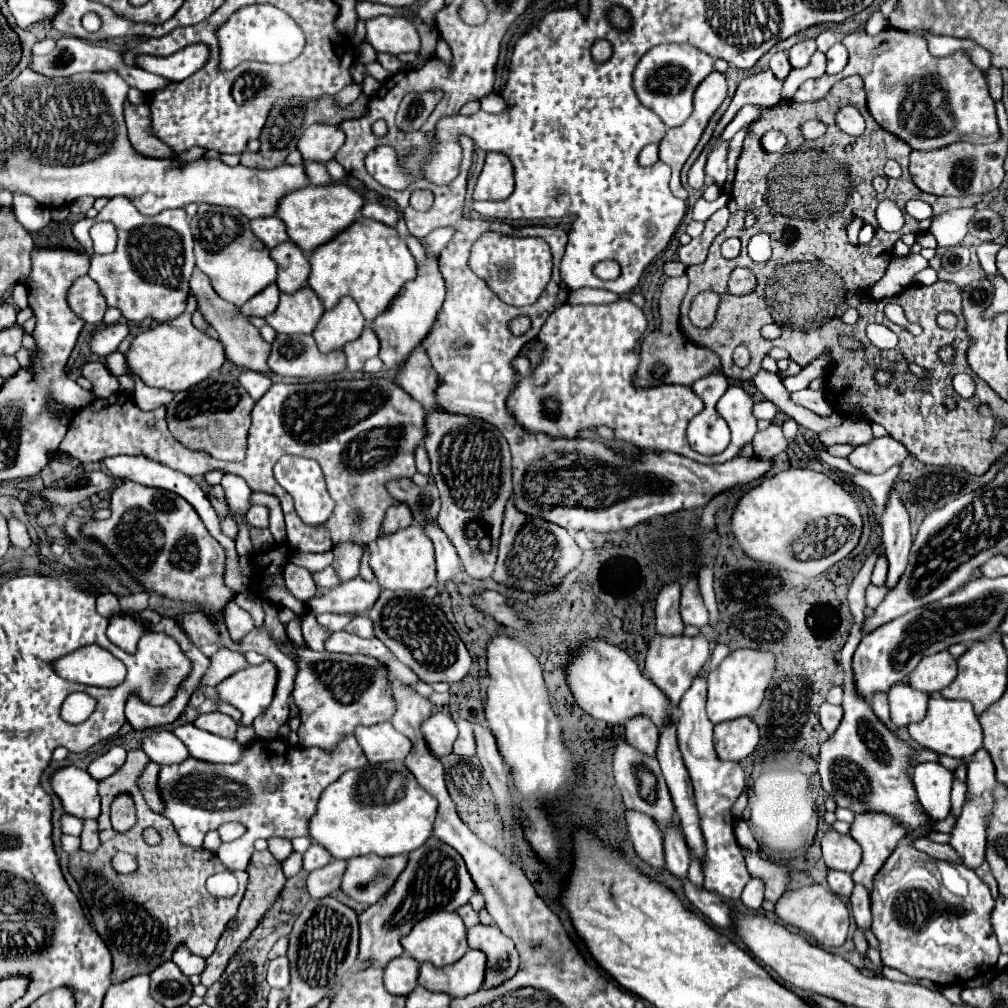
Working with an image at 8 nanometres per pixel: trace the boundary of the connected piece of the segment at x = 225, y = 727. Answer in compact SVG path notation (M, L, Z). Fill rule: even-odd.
M208 713L208 715L200 715L194 725L198 729L204 729L208 733L220 735L224 739L236 739L236 729L238 723L230 717L230 715L222 715L222 713Z

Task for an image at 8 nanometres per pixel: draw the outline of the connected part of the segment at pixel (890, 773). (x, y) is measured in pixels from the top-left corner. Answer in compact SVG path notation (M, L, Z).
M872 551L856 575L854 583L848 589L848 603L854 617L852 631L848 635L846 645L842 647L842 667L844 667L844 717L838 725L836 733L820 745L818 755L818 773L822 777L822 789L832 795L838 807L846 807L852 813L884 813L890 815L898 825L906 829L906 835L912 835L916 829L924 827L922 837L928 837L934 829L934 821L924 811L924 807L916 799L916 789L912 781L910 769L914 767L912 753L914 749L900 739L892 729L884 727L884 723L876 717L870 703L864 701L860 693L856 693L854 671L852 671L852 655L864 637L864 609L866 609L866 587L870 585L870 573L874 569L878 555Z

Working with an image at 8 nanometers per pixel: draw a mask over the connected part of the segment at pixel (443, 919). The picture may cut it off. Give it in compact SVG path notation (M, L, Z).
M432 913L430 917L416 923L406 937L402 937L402 947L406 955L410 955L412 959L418 959L418 963L430 961L436 967L444 967L462 959L462 955L468 951L466 927L458 913Z

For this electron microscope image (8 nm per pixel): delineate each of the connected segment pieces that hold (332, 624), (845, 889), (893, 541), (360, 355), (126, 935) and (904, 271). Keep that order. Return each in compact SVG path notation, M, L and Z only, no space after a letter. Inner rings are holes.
M322 613L322 615L318 615L316 619L318 619L318 623L320 623L324 629L328 629L330 633L334 633L334 631L344 629L346 623L348 623L352 617L350 617L350 615L328 615L328 613Z
M828 871L828 885L830 889L840 895L840 897L852 897L852 889L854 889L854 881L852 875L846 871Z
M892 487L888 493L880 523L882 523L882 541L886 547L886 559L890 565L886 585L892 589L896 585L898 577L904 573L904 567L908 563L908 551L912 545L910 515L908 515L904 501L900 499L896 487Z
M364 327L362 335L356 341L350 341L344 345L346 353L346 367L348 371L360 371L364 367L364 361L378 355L378 339L370 327Z
M128 751L126 763L116 771L116 775L98 781L98 793L102 799L102 813L98 817L100 847L94 853L78 849L70 853L68 859L68 871L80 887L94 927L112 953L112 983L122 983L140 973L152 973L162 963L170 961L172 953L180 945L186 945L198 957L208 957L226 923L236 915L248 881L246 871L234 871L240 883L234 897L218 899L208 893L206 879L214 873L226 871L226 867L206 849L192 851L190 847L180 845L172 823L146 807L140 791L136 791L136 775L140 775L144 763L148 763L144 751ZM120 793L128 793L136 807L136 825L126 833L118 833L110 825L110 803ZM146 827L154 827L162 835L160 847L144 843L142 829ZM118 851L134 855L138 863L134 873L118 873L112 867L112 857Z
M908 255L908 257L894 257L890 261L890 267L886 275L870 289L872 299L884 299L894 297L906 287L912 285L914 273L928 267L928 261L922 255Z

